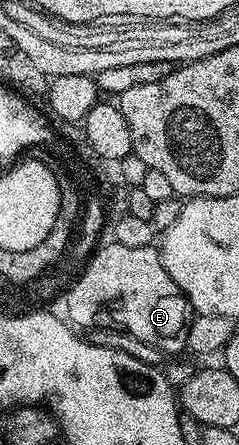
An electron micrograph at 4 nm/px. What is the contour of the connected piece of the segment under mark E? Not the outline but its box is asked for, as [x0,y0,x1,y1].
[64,243,191,354]

